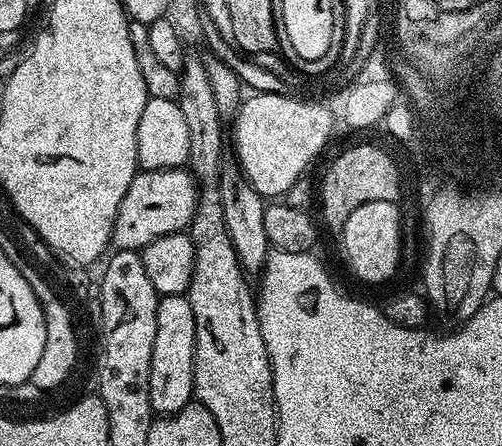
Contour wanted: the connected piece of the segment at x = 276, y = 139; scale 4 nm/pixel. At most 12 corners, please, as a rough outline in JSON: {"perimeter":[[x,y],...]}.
{"perimeter":[[255,92],[233,115],[238,169],[286,195],[333,134],[327,113]]}

